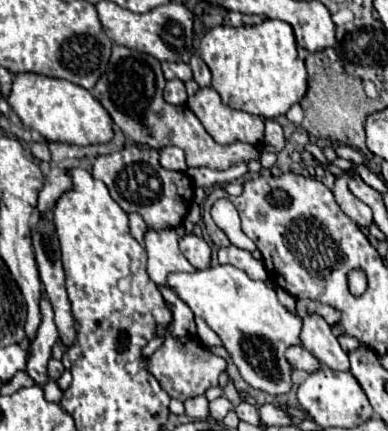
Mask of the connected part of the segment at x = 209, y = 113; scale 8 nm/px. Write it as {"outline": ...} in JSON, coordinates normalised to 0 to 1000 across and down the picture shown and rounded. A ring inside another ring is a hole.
{"outline":[[[546,202],[515,206],[485,230],[485,248],[515,276],[526,299],[562,332],[644,332],[655,341],[675,336],[680,323],[680,276],[608,258],[572,239],[567,220]]]}

